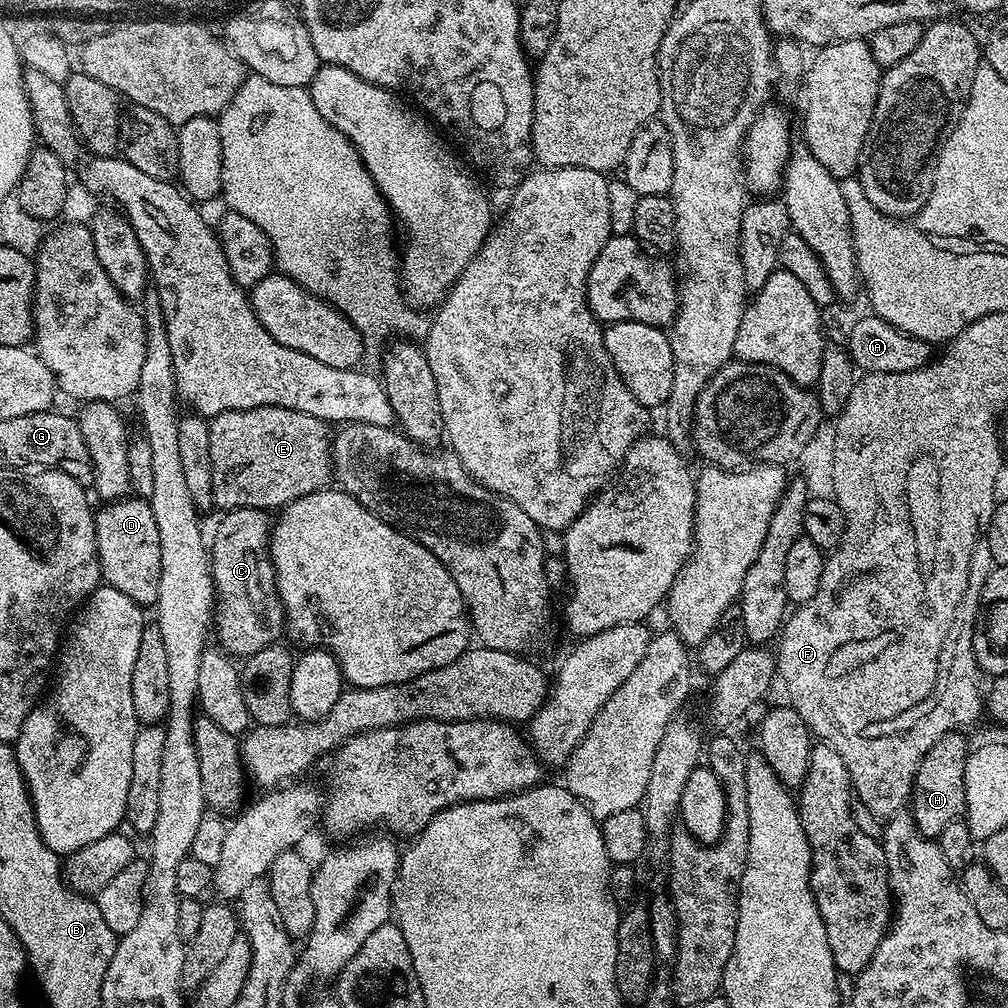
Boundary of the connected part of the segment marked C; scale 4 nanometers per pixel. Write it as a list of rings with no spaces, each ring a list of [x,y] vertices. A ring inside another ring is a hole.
[[[229,508],[223,513],[224,516],[216,524],[216,533],[210,536],[210,563],[212,565],[212,585],[216,587],[216,599],[214,601],[214,636],[218,639],[219,647],[223,648],[233,658],[247,658],[258,654],[266,646],[277,643],[286,632],[286,621],[284,619],[284,607],[280,601],[280,595],[276,593],[276,567],[272,565],[270,555],[270,516],[267,511],[259,508]]]

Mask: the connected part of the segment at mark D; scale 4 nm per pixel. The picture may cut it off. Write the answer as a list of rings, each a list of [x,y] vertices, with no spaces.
[[[125,498],[105,503],[104,508],[95,513],[96,553],[100,563],[100,578],[107,587],[122,590],[126,598],[132,598],[141,606],[155,605],[158,586],[162,582],[162,546],[158,546],[158,526],[154,522],[154,510],[144,498]]]

